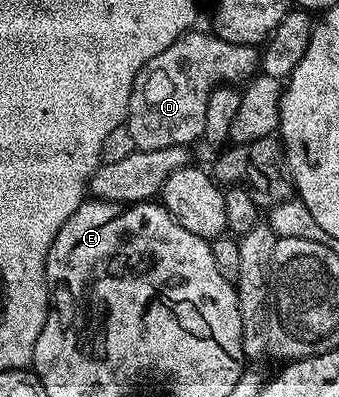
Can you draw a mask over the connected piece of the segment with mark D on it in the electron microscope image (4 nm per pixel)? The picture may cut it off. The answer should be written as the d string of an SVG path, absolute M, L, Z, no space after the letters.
M190 31L175 43L171 43L171 47L167 47L167 51L152 57L139 71L131 91L127 118L131 139L135 139L138 149L159 151L163 147L175 147L176 145L189 147L192 146L192 141L200 142L205 136L207 99L212 89L240 86L258 72L259 53L254 46L227 43L209 31L197 32Z

